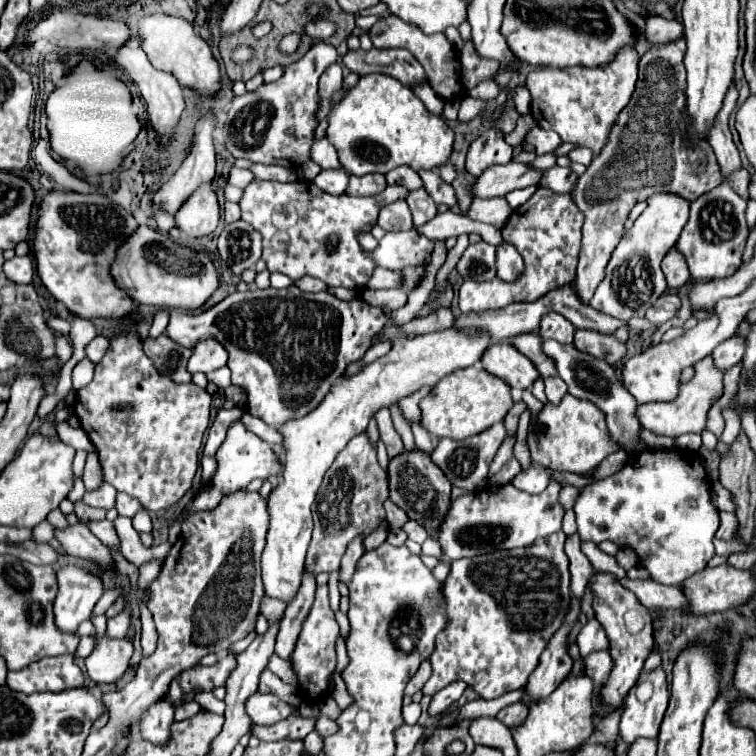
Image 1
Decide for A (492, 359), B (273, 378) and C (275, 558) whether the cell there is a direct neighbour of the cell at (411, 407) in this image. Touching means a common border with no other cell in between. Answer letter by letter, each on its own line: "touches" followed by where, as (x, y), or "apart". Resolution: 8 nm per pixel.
A: apart
B: apart
C: touches (414, 392)

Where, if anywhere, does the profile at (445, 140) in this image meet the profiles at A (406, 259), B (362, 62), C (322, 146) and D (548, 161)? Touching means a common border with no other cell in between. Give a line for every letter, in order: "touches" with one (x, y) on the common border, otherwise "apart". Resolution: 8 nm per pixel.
A: apart
B: touches (389, 76)
C: touches (336, 149)
D: apart

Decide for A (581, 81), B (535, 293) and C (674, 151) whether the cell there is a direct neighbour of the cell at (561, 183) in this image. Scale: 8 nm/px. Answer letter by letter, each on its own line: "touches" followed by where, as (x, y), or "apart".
A: apart
B: touches (553, 191)
C: touches (575, 185)

